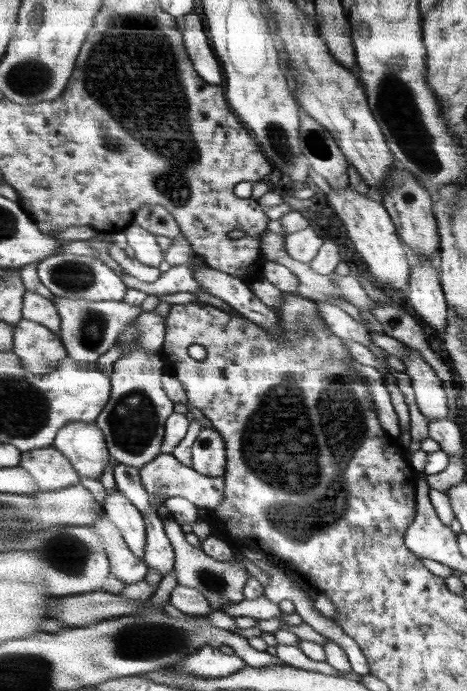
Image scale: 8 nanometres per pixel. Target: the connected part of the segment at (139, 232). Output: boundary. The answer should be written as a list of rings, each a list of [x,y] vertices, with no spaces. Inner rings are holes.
[[[133,224],[126,230],[128,246],[136,252],[136,260],[142,264],[158,267],[164,260],[165,253],[157,242],[157,236],[140,228],[139,224]]]

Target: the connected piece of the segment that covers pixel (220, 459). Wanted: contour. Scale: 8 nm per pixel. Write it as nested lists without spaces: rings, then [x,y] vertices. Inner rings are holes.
[[[206,427],[196,437],[191,450],[192,469],[203,477],[223,476],[226,468],[226,441],[213,427]]]

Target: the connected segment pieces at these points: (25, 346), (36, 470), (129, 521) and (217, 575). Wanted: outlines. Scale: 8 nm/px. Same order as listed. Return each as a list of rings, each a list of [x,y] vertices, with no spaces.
[[[22,320],[14,331],[12,353],[18,354],[33,374],[49,374],[68,356],[60,337],[41,323]]]
[[[54,446],[24,454],[26,456],[21,457],[20,466],[32,476],[37,491],[56,491],[80,483],[80,477],[73,464]]]
[[[113,490],[112,493],[107,494],[104,508],[110,520],[124,534],[130,550],[142,558],[144,544],[146,544],[146,526],[140,510],[134,508],[134,504],[119,490]]]
[[[166,520],[164,522],[164,530],[174,547],[175,560],[173,570],[176,572],[178,585],[194,588],[199,594],[204,596],[209,603],[211,613],[222,611],[227,605],[238,605],[242,600],[245,600],[243,589],[248,583],[250,575],[242,563],[242,558],[245,556],[240,552],[240,555],[234,555],[232,561],[218,561],[204,552],[200,548],[194,548],[186,542],[184,531],[180,530],[180,526],[174,520]]]

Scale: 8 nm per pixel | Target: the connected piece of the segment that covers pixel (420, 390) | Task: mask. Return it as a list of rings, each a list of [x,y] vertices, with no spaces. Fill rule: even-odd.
[[[410,348],[408,358],[402,360],[406,365],[405,373],[411,378],[416,404],[426,419],[440,420],[449,414],[448,398],[442,380],[430,368],[430,364]]]

